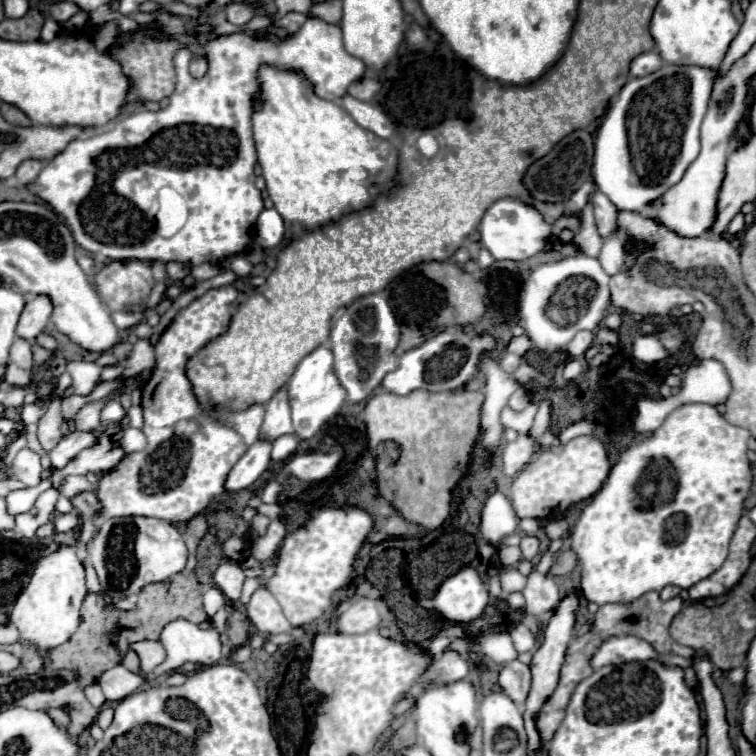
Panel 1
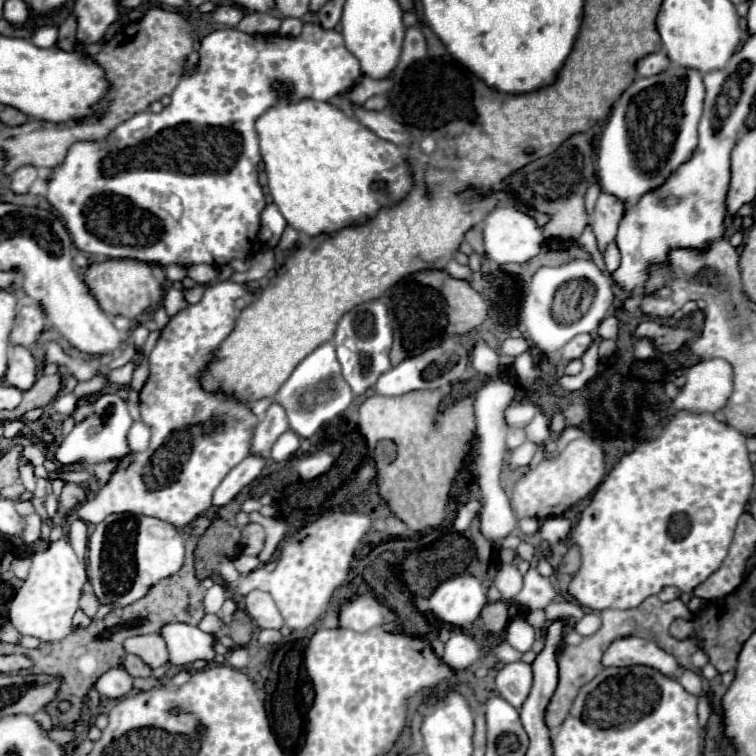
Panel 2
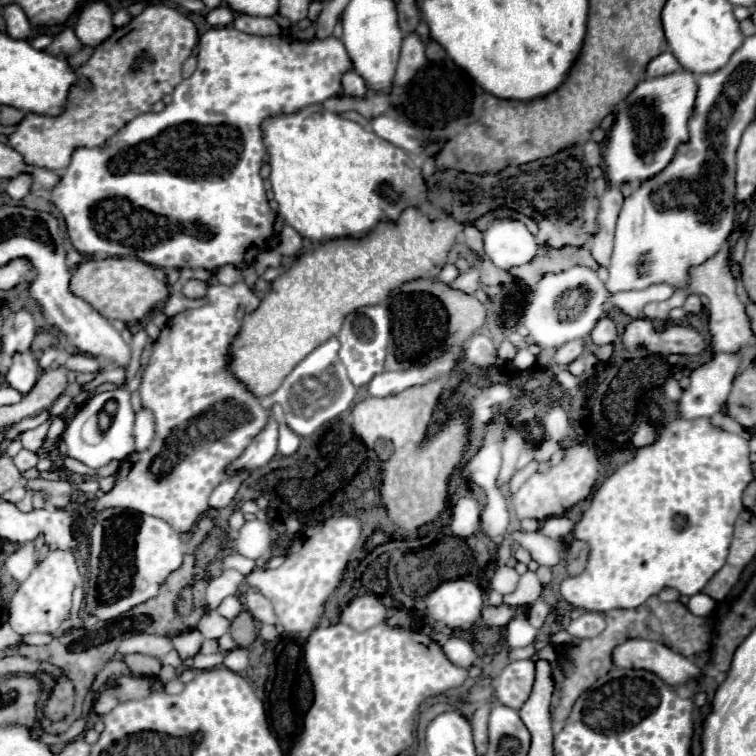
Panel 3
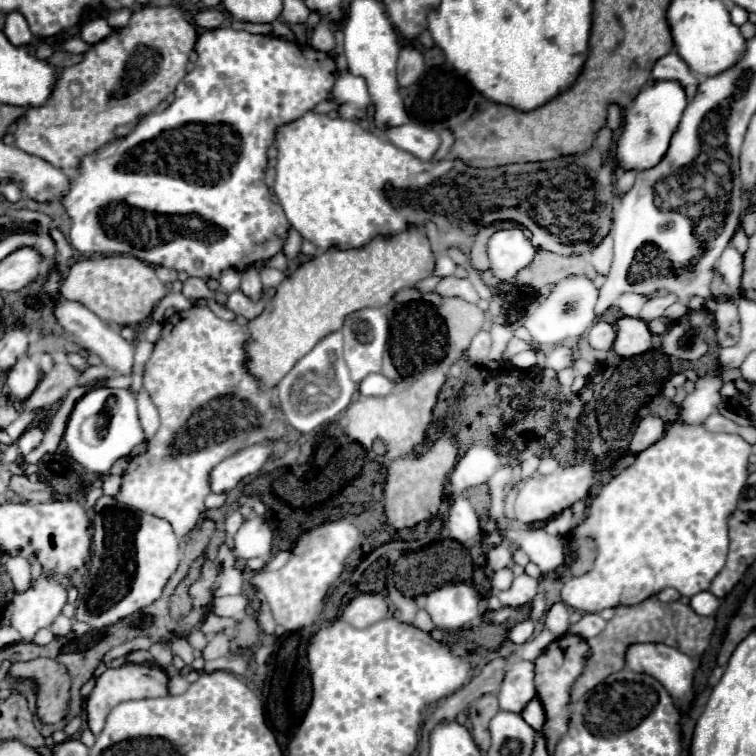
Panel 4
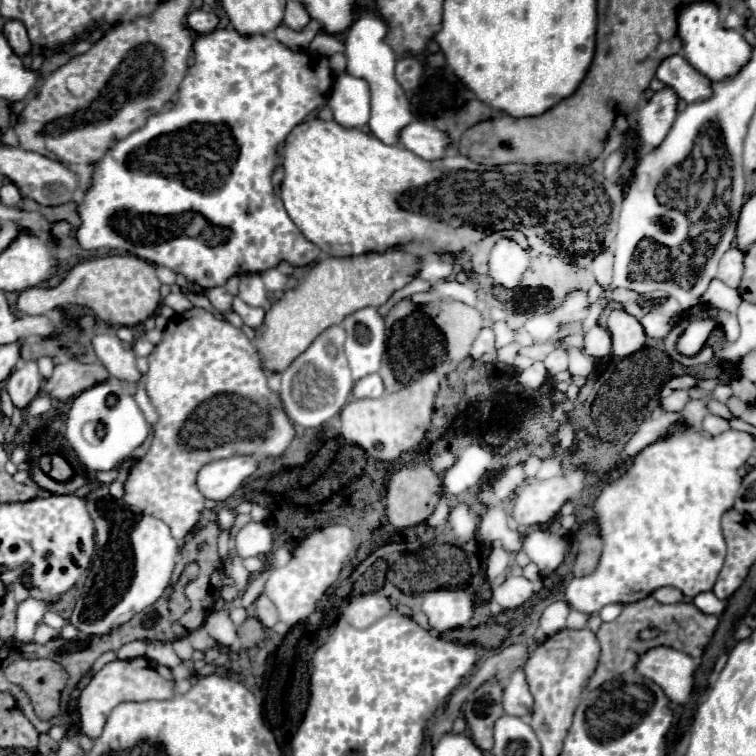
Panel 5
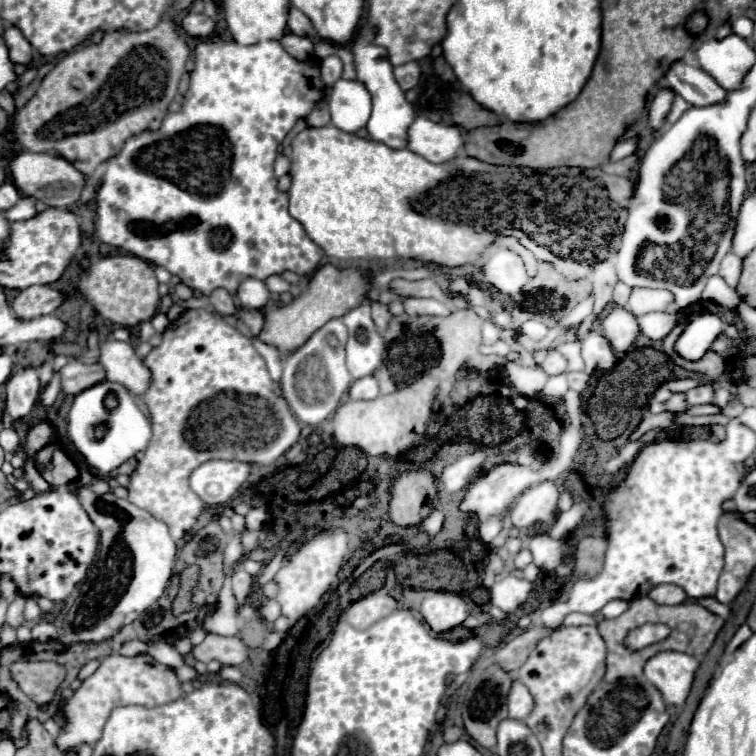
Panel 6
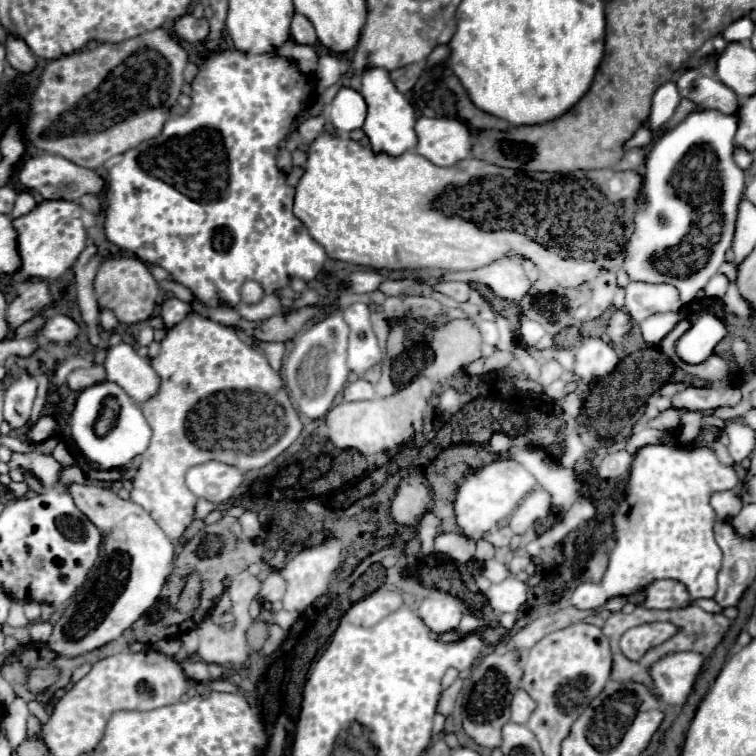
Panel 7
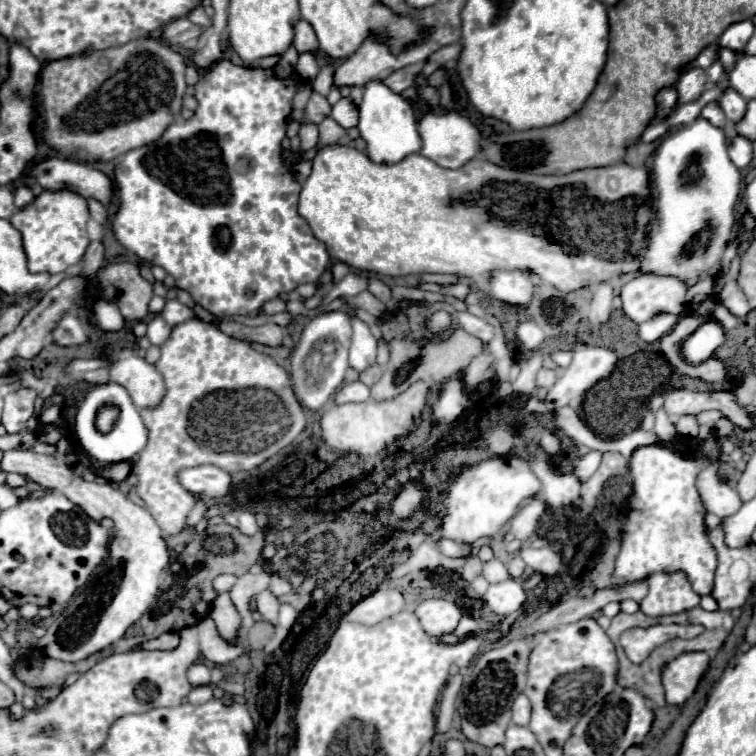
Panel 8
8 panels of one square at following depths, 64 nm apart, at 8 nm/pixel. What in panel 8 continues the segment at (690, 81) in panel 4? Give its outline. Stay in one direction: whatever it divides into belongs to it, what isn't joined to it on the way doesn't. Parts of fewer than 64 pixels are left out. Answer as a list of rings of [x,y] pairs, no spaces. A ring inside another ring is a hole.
[[[724,88],[720,98],[718,98],[718,106],[724,110],[726,118],[730,122],[738,122],[744,116],[746,110],[746,100],[732,88]]]

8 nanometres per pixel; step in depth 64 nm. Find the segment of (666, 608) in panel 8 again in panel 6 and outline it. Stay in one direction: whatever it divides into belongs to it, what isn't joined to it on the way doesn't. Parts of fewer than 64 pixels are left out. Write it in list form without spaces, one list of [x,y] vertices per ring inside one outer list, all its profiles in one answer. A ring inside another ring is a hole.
[[[660,584],[660,586],[654,586],[648,594],[656,604],[676,604],[676,586],[674,584]]]

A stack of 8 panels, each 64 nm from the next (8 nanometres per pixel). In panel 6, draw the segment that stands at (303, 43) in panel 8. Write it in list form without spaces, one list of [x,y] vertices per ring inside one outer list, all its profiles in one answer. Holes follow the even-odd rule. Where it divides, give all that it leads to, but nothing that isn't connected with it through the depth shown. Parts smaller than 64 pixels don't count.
[[[292,6],[288,12],[288,30],[298,36],[312,36],[314,34],[310,18],[304,12],[300,12],[296,6]]]

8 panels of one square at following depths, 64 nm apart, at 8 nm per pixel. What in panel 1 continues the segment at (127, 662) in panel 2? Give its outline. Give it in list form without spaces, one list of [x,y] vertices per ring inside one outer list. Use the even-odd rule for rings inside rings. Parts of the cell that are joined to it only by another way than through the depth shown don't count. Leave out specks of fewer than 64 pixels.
[[[128,650],[128,652],[126,652],[126,656],[124,656],[122,664],[124,664],[130,672],[140,674],[140,658],[138,658],[138,654],[136,654],[134,650]]]

